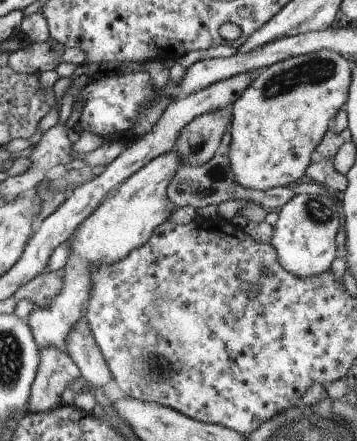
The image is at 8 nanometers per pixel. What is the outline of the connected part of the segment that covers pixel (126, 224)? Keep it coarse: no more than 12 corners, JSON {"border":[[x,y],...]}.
{"border":[[153,158],[107,194],[69,240],[61,292],[26,320],[41,351],[66,352],[91,268],[145,244],[176,206],[183,164]]}

